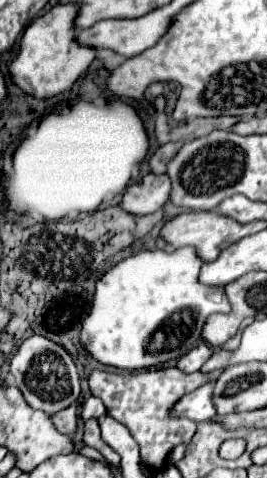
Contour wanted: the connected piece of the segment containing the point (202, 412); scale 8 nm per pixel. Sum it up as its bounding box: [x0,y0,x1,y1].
[171,383,215,423]

